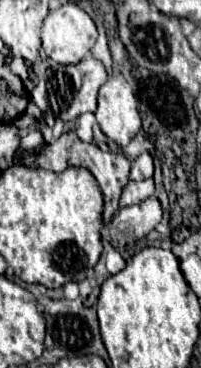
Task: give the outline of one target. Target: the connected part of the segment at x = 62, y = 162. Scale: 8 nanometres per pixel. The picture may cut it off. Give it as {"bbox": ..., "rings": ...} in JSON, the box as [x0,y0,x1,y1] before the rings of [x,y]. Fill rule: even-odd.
{"bbox":[23,131,129,223],"rings":[[[69,131],[69,133],[63,133],[57,141],[53,141],[53,145],[45,145],[43,147],[43,153],[41,155],[25,155],[23,157],[23,163],[25,165],[31,165],[31,167],[45,167],[45,169],[53,169],[53,171],[65,171],[67,167],[85,167],[89,169],[101,191],[103,191],[103,197],[105,197],[105,211],[103,211],[103,221],[109,223],[111,217],[119,211],[119,197],[121,197],[121,191],[123,187],[129,183],[129,161],[125,159],[125,155],[113,155],[113,153],[103,153],[97,145],[93,143],[83,143],[75,131]]]}

